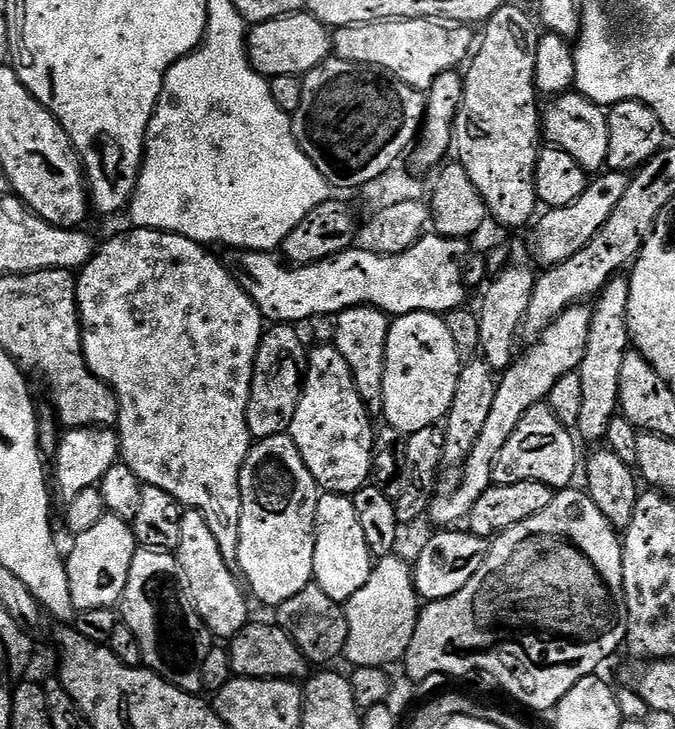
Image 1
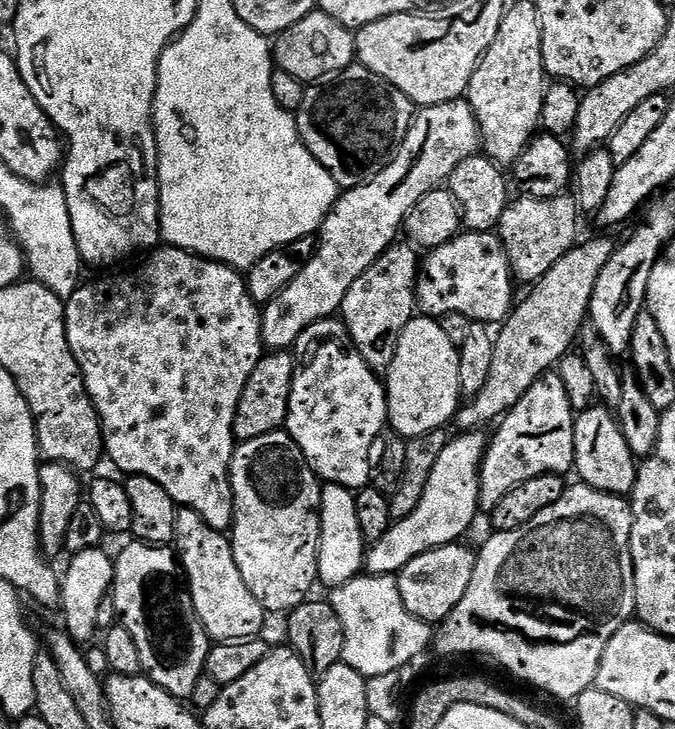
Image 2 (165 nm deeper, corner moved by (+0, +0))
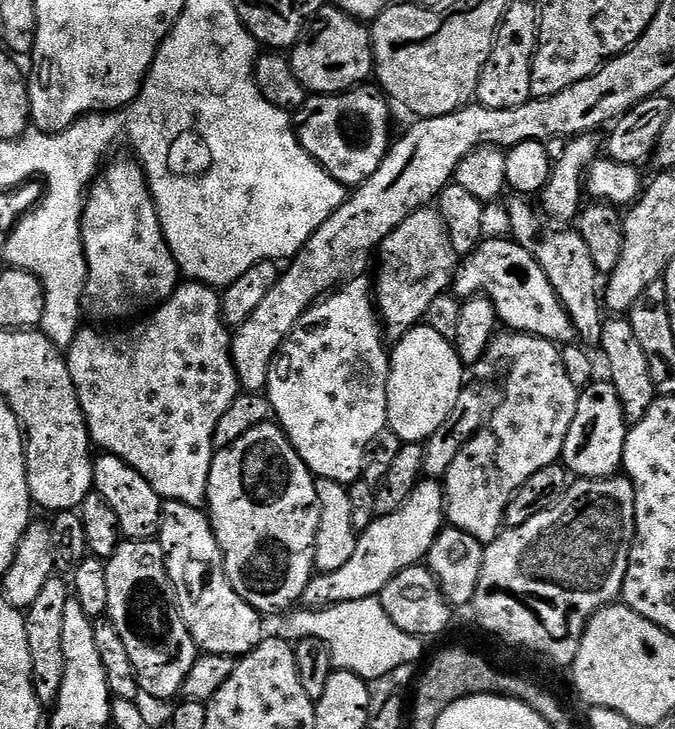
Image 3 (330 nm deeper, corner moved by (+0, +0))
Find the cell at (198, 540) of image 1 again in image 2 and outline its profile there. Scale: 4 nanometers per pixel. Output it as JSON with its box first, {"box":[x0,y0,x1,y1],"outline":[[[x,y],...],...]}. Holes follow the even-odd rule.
{"box":[175,508,266,641],"outline":[[[180,508],[176,514],[175,551],[186,577],[194,610],[206,630],[209,641],[250,640],[261,635],[266,613],[250,594],[250,586],[242,582],[238,562],[234,562],[232,541],[225,533],[214,530],[194,510]]]}

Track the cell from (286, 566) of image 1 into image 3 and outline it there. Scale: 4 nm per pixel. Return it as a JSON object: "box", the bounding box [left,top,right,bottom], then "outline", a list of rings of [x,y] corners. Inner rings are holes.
{"box":[206,422,320,609],"outline":[[[276,422],[254,426],[254,430],[242,434],[238,442],[219,449],[212,459],[206,508],[216,529],[220,549],[224,552],[224,566],[233,581],[243,585],[253,597],[261,596],[272,608],[291,609],[295,605],[292,603],[303,597],[306,586],[317,571],[320,499],[316,482],[317,477],[306,466],[296,445]]]}

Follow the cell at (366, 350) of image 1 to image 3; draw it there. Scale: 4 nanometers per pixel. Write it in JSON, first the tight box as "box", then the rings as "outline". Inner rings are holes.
{"box":[376,207,458,338],"outline":[[[439,207],[419,208],[406,222],[397,226],[380,243],[380,269],[376,276],[380,279],[380,300],[378,296],[378,315],[392,338],[404,336],[417,327],[427,317],[430,302],[453,287],[458,254],[452,245],[446,222]]]}

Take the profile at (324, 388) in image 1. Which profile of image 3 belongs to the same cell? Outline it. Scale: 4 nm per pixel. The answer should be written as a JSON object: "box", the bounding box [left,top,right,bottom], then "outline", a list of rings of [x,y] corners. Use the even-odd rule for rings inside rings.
{"box":[266,280,390,486],"outline":[[[355,280],[317,300],[301,314],[294,330],[285,338],[284,345],[274,357],[266,389],[275,419],[292,439],[313,476],[345,486],[350,486],[363,477],[370,446],[375,445],[389,427],[390,352],[387,347],[384,349],[382,321],[373,297],[372,300],[368,297],[368,284],[364,280]]]}

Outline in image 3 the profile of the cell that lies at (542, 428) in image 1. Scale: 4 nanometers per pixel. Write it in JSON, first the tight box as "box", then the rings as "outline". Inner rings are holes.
{"box":[442,331,581,542],"outline":[[[509,331],[508,336],[497,335],[490,349],[491,355],[516,356],[508,381],[502,384],[502,399],[494,414],[458,450],[458,458],[450,462],[448,473],[442,478],[446,499],[446,520],[451,527],[461,528],[474,538],[491,542],[505,527],[505,516],[514,494],[538,470],[557,463],[563,457],[564,443],[576,417],[581,389],[567,373],[564,353],[553,341],[523,332]]]}

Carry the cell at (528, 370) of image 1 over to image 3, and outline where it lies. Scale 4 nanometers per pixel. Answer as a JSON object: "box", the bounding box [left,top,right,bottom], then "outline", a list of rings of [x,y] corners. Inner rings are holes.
{"box":[302,478,446,606],"outline":[[[424,478],[420,485],[389,516],[376,516],[363,525],[356,538],[354,554],[338,570],[313,575],[302,597],[308,606],[341,604],[350,600],[371,600],[407,568],[415,568],[427,557],[436,536],[446,527],[444,485],[439,479]]]}

